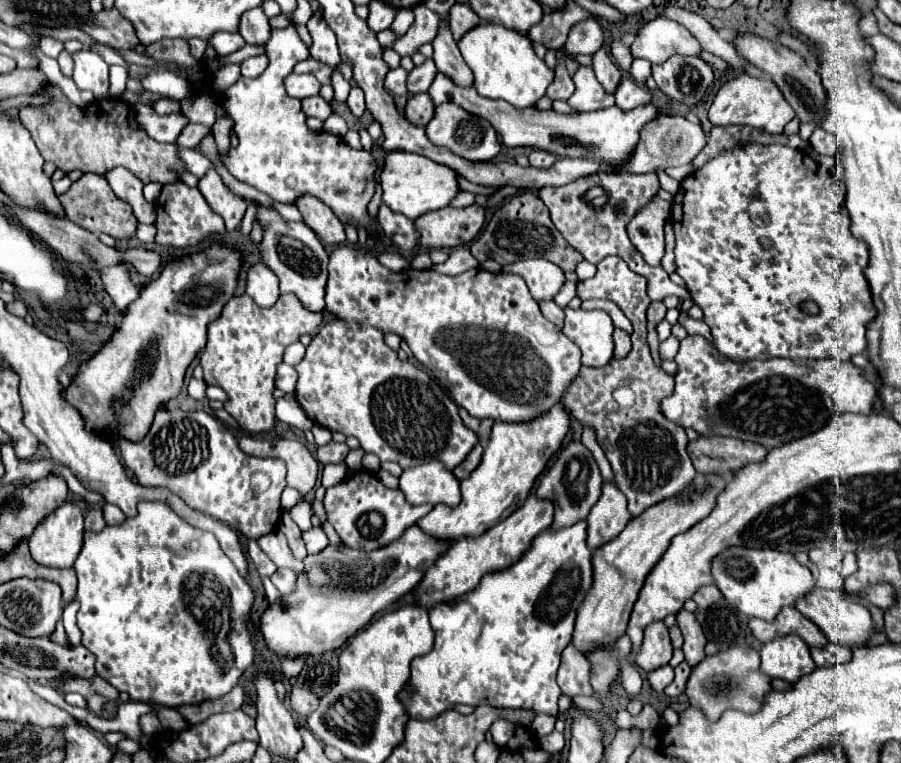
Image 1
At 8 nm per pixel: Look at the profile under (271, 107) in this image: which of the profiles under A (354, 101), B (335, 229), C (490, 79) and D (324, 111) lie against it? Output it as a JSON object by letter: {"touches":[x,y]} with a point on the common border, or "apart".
{"A":"apart","B":{"touches":[325,204]},"C":"apart","D":{"touches":[301,108]}}

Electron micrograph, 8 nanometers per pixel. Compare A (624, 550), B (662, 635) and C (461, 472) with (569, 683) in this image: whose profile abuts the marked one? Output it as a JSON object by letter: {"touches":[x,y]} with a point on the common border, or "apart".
{"A":{"touches":[578,650]},"B":"apart","C":"apart"}

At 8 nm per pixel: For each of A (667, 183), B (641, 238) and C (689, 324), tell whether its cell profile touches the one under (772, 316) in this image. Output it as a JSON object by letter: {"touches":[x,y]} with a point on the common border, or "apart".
{"A":{"touches":[678,190]},"B":{"touches":[670,210]},"C":{"touches":[707,328]}}

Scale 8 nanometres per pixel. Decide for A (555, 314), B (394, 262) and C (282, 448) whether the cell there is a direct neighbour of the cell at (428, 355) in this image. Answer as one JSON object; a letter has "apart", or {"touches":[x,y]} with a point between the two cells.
{"A":{"touches":[548,318]},"B":{"touches":[388,268]},"C":"apart"}

